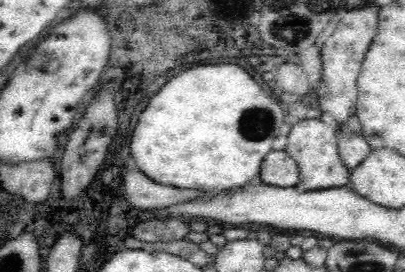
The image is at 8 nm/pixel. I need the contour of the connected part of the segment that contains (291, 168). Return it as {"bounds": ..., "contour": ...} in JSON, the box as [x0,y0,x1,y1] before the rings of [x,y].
{"bounds":[259,150,299,187],"contour":[[[271,150],[262,159],[259,176],[262,183],[279,187],[295,187],[299,183],[297,162],[285,150]]]}

